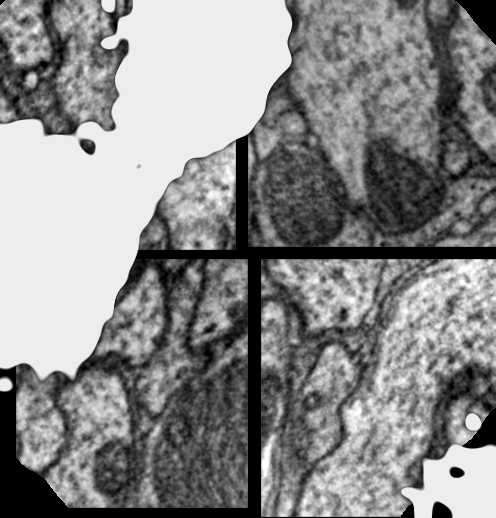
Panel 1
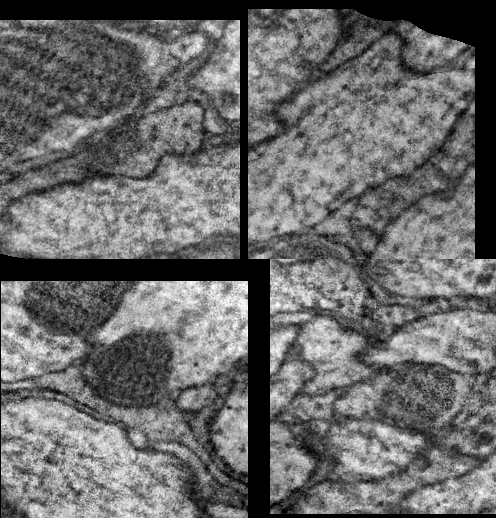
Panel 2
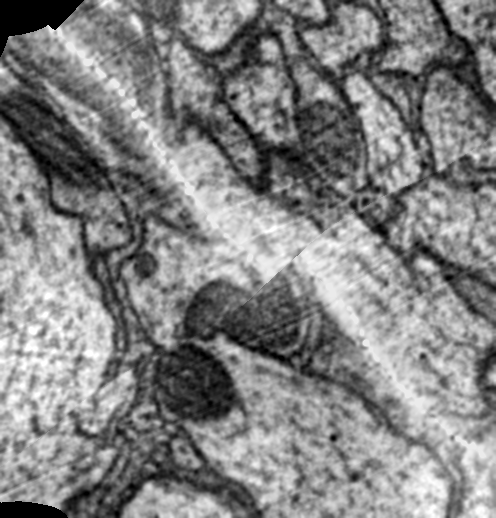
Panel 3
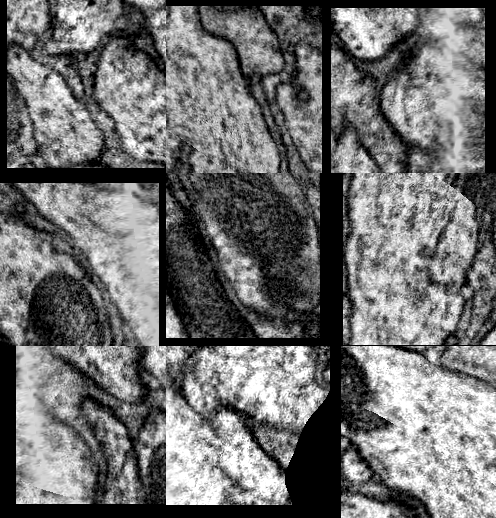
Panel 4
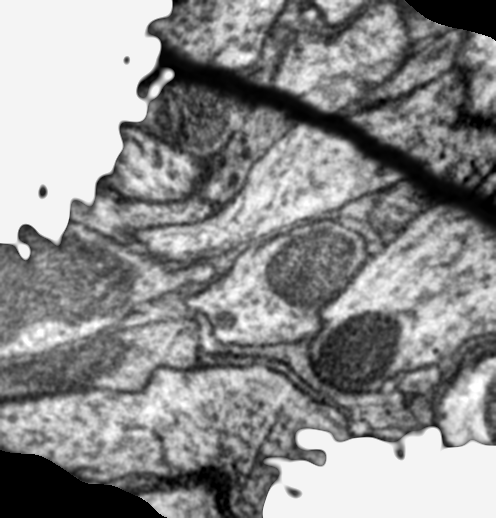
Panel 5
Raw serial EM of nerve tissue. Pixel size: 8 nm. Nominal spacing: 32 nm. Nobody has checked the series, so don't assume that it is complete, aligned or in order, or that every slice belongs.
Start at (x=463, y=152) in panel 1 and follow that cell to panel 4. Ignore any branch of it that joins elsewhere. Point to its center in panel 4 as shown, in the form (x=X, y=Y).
(x=358, y=471)

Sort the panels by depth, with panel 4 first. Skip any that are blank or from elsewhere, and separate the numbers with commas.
4, 3, 5, 2, 1

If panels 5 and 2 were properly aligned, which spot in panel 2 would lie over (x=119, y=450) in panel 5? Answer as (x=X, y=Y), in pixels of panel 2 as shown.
(x=130, y=234)

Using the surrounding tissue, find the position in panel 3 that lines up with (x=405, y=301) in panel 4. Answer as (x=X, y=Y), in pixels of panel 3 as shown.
(x=46, y=450)

